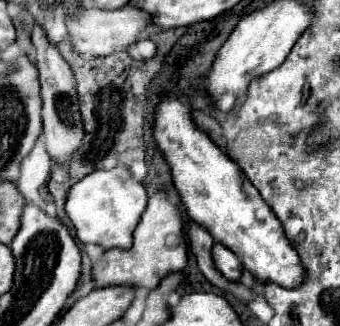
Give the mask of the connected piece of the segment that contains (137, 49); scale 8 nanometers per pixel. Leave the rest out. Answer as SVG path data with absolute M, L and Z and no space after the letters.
M138 40L134 44L130 44L130 48L126 48L126 52L134 58L134 60L148 60L156 54L156 46L152 40Z

